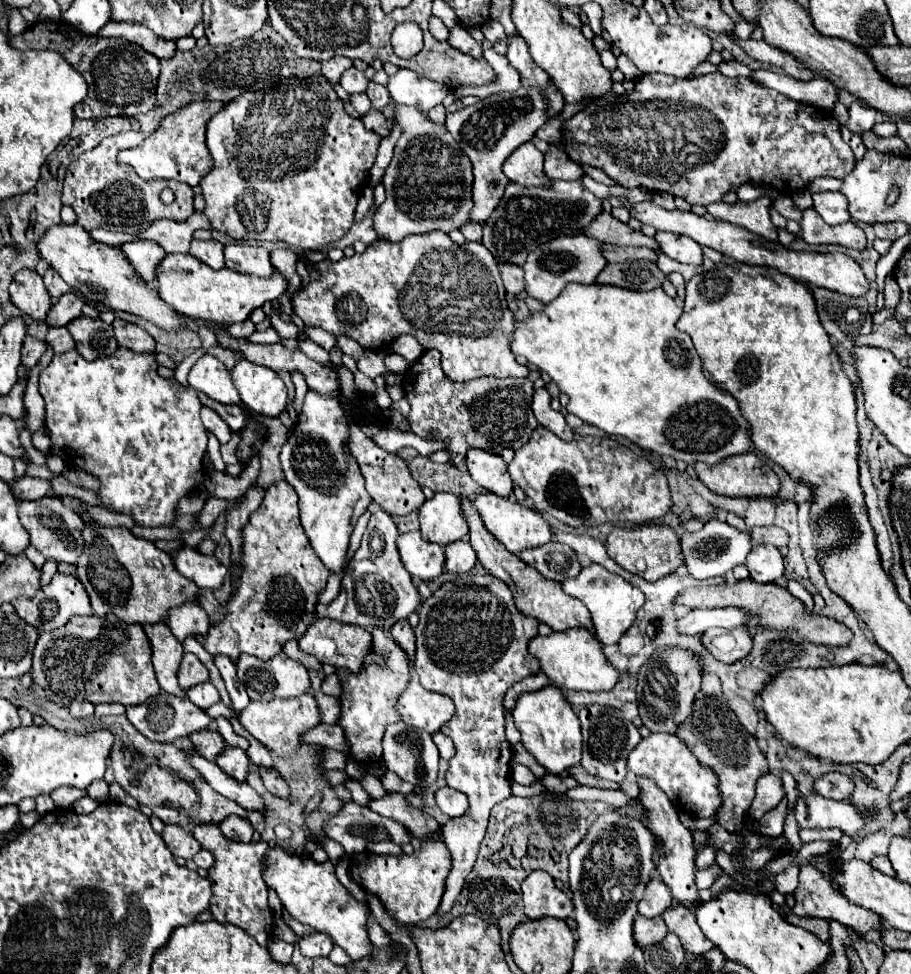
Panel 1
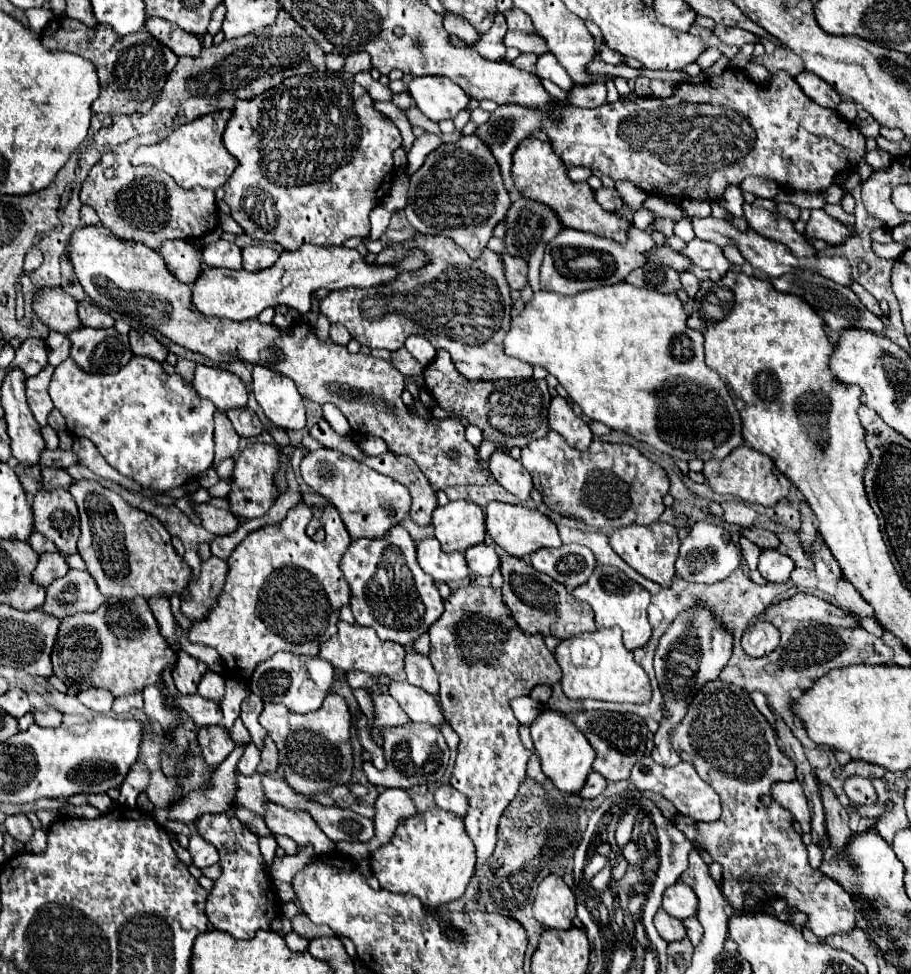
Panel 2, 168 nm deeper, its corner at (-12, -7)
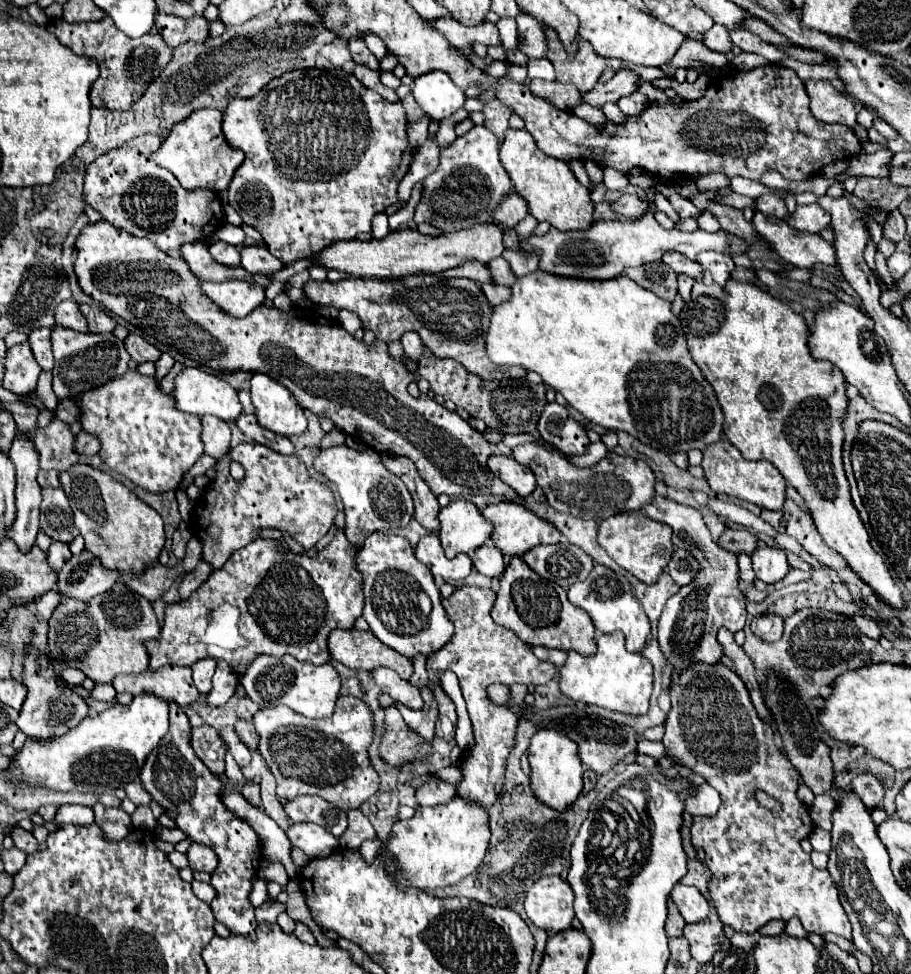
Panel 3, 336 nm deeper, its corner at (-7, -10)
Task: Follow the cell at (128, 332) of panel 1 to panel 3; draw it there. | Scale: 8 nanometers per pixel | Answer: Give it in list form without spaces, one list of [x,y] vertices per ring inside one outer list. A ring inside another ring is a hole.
[[[128,334],[124,344],[126,344],[126,350],[136,364],[156,362],[160,358],[160,350],[156,346],[152,346],[150,342],[146,342],[144,338],[140,338],[138,334]]]

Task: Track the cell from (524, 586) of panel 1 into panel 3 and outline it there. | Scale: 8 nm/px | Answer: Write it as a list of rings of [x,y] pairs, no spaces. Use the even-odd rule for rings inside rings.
[[[512,558],[500,578],[500,590],[492,608],[492,618],[498,626],[512,630],[522,642],[530,646],[576,650],[580,654],[594,654],[596,650],[596,628],[586,610],[576,608],[568,602],[562,586],[540,578],[526,566],[522,558]]]

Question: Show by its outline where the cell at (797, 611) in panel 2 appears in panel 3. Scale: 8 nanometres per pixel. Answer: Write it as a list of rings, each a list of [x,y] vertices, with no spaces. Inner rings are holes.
[[[852,614],[850,618],[852,618],[852,622],[856,624],[856,628],[858,628],[862,634],[866,634],[868,638],[878,640],[878,638],[882,636],[882,626],[880,626],[876,620],[866,618],[866,616],[862,616],[862,614]]]

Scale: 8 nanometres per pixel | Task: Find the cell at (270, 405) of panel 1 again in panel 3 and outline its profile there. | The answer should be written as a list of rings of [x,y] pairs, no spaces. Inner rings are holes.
[[[266,374],[252,376],[252,404],[258,424],[280,434],[292,436],[306,430],[306,416],[290,390]]]

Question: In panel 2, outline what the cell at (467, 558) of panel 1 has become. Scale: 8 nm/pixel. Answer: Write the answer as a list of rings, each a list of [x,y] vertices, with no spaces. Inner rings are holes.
[[[487,543],[469,547],[469,551],[465,551],[465,559],[469,563],[469,569],[477,575],[493,575],[501,567],[495,547]]]

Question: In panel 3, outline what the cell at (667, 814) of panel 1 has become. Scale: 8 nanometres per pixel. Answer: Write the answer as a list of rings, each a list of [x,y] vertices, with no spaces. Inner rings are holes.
[[[688,858],[688,872],[680,880],[686,886],[696,886],[704,896],[708,896],[708,882],[710,882],[710,870],[696,858]]]

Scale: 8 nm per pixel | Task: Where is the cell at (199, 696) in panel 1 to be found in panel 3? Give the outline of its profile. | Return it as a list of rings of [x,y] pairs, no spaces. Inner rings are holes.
[[[204,658],[204,660],[200,660],[200,662],[196,662],[192,666],[194,684],[196,684],[196,688],[198,688],[200,694],[208,694],[210,692],[214,668],[216,668],[216,660],[212,660],[212,658]]]

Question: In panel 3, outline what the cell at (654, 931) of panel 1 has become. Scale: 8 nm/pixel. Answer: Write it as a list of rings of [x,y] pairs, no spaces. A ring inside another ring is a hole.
[[[672,900],[668,902],[668,918],[666,918],[666,934],[672,938],[672,936],[682,936],[682,930],[684,930],[686,922],[684,918],[680,918],[676,906],[672,904]]]

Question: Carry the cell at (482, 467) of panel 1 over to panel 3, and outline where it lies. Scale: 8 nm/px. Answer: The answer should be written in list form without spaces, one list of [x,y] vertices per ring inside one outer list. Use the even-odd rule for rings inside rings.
[[[496,454],[490,456],[488,458],[488,468],[502,482],[508,482],[508,486],[512,486],[518,492],[518,496],[522,496],[522,498],[530,496],[536,488],[536,480],[534,480],[532,470],[528,466],[518,464],[510,456],[496,456]]]

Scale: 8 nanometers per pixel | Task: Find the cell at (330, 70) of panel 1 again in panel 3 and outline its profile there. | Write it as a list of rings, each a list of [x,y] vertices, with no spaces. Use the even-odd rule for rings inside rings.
[[[352,40],[352,42],[348,44],[348,48],[350,48],[352,60],[354,60],[356,64],[364,64],[364,66],[368,66],[368,68],[372,68],[372,70],[380,70],[378,60],[376,60],[374,54],[368,50],[368,46],[364,44],[364,40]]]

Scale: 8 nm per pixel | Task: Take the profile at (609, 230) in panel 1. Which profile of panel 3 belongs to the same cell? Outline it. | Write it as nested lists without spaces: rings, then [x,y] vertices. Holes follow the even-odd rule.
[[[508,128],[504,144],[500,146],[500,160],[516,194],[528,202],[528,210],[538,222],[550,222],[558,230],[588,230],[594,224],[594,202],[590,200],[590,190],[576,180],[574,172],[562,160],[546,156],[536,146],[532,134]]]

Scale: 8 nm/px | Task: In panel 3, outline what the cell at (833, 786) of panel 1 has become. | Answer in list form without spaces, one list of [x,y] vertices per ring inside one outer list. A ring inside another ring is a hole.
[[[874,774],[856,776],[850,784],[850,790],[864,802],[866,808],[874,808],[876,804],[882,802],[882,796],[884,796],[882,784]]]

